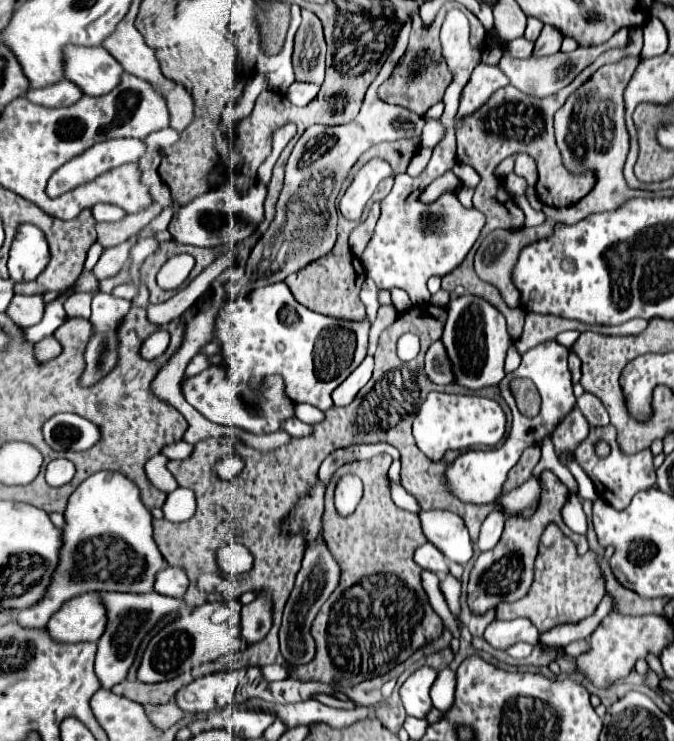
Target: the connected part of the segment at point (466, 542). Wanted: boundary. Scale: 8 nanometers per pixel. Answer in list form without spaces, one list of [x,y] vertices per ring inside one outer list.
[[[421,511],[421,525],[425,537],[439,549],[443,555],[459,565],[467,565],[473,557],[473,541],[469,531],[451,511]]]

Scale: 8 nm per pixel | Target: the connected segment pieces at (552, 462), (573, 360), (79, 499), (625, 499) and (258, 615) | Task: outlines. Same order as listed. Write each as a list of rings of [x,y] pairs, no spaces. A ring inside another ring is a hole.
[[[551,437],[542,441],[541,459],[533,469],[533,477],[539,477],[545,470],[551,470],[560,481],[569,489],[570,494],[577,494],[578,484],[566,465],[559,459],[554,450]]]
[[[572,350],[569,351],[568,367],[571,372],[572,383],[579,382],[581,378],[581,361]]]
[[[99,471],[85,479],[75,493],[69,497],[65,511],[65,529],[63,529],[63,551],[59,571],[55,571],[55,583],[47,591],[47,599],[35,607],[21,609],[17,621],[25,629],[43,629],[49,617],[61,607],[65,599],[83,595],[87,591],[127,591],[127,593],[149,593],[153,591],[155,577],[167,567],[165,557],[159,553],[159,547],[153,539],[153,517],[143,505],[139,487],[119,471]]]
[[[607,425],[607,427],[591,427],[587,439],[583,439],[583,443],[579,443],[579,447],[575,449],[575,457],[579,461],[579,465],[585,469],[585,473],[591,477],[591,481],[595,483],[597,495],[607,501],[609,505],[613,505],[615,509],[623,509],[627,507],[627,503],[631,503],[631,497],[637,491],[643,491],[647,487],[655,485],[655,467],[653,467],[653,453],[651,449],[645,449],[641,453],[635,455],[623,455],[615,443],[615,427]],[[599,441],[609,443],[611,453],[607,457],[599,457],[595,453],[595,445]]]
[[[263,591],[263,595],[257,595],[257,599],[249,605],[243,605],[241,609],[241,639],[245,645],[259,643],[273,627],[271,621],[273,607],[271,607],[271,595]]]

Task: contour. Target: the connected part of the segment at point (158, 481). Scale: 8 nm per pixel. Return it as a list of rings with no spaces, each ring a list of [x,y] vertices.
[[[151,457],[149,463],[147,463],[147,467],[145,467],[145,471],[147,471],[149,481],[151,481],[157,489],[161,489],[161,491],[165,491],[165,493],[171,493],[171,491],[177,489],[179,485],[177,485],[175,477],[171,475],[171,471],[167,469],[167,463],[169,463],[167,457]]]

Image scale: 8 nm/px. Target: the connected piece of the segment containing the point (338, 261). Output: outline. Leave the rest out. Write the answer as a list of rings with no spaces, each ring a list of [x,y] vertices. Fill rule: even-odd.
[[[338,213],[338,235],[335,247],[327,255],[311,261],[297,273],[289,275],[285,283],[291,289],[293,297],[315,313],[323,313],[323,315],[337,317],[337,319],[365,319],[365,305],[359,299],[359,291],[365,281],[365,269],[349,247],[349,233],[355,228],[355,223],[345,220],[343,215]]]

